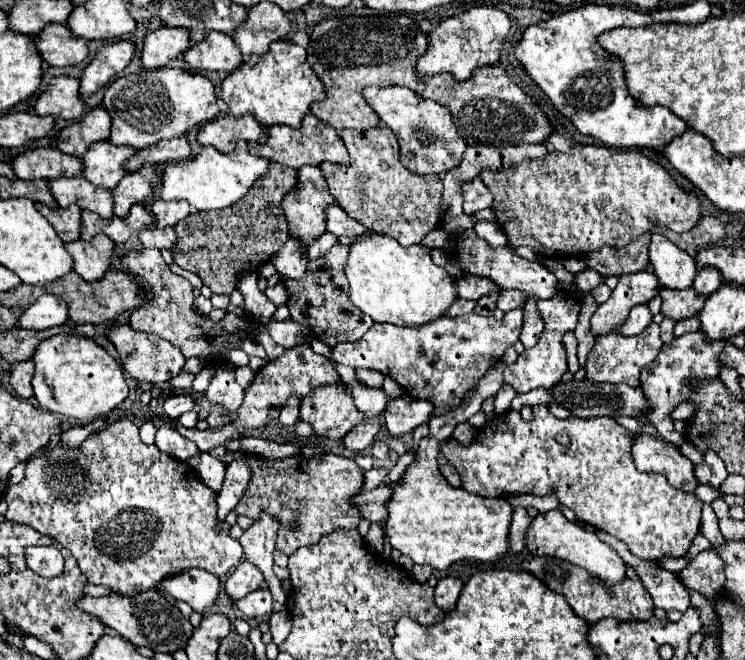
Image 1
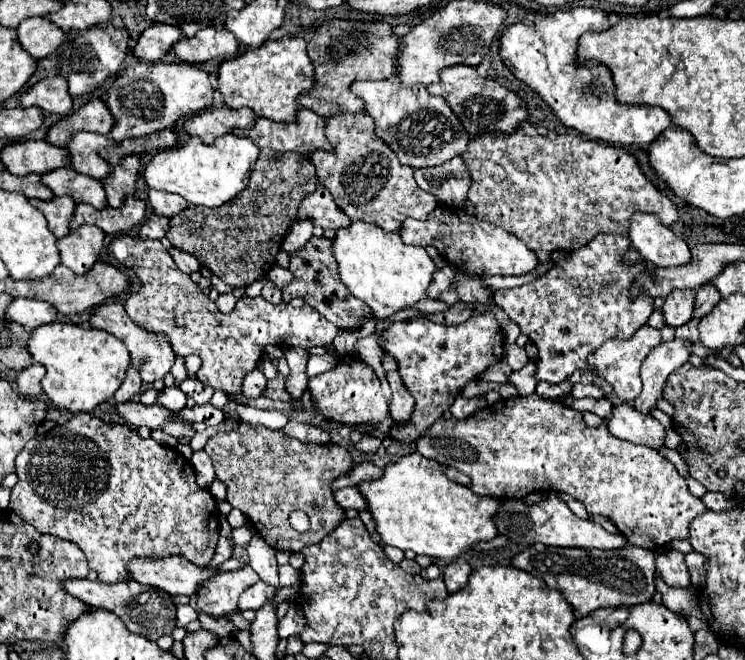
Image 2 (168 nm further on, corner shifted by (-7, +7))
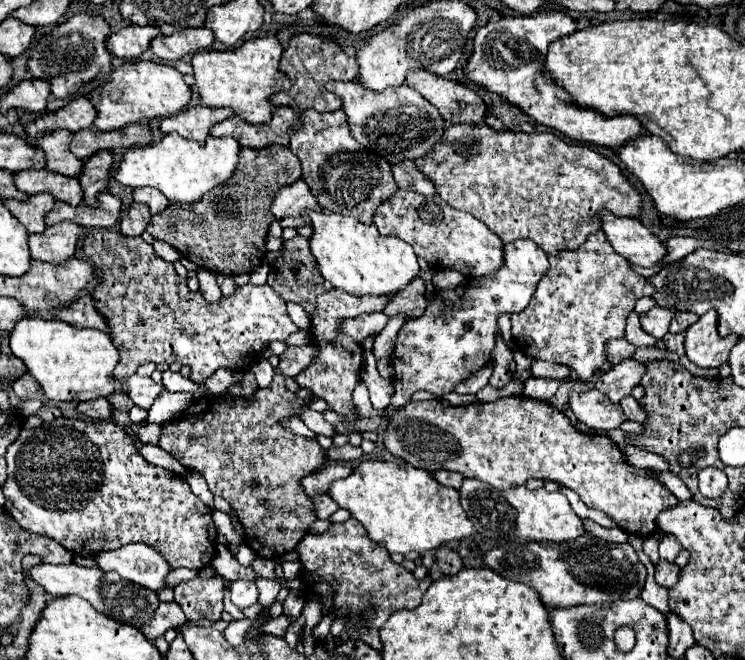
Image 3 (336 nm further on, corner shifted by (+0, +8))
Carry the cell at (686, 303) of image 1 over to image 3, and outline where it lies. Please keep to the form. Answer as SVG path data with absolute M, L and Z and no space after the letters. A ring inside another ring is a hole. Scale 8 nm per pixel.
M654 306L650 312L646 312L646 314L640 316L640 324L642 324L642 328L644 328L648 334L652 334L654 338L660 340L660 338L668 332L670 320L672 320L674 314L676 314L676 310L672 310L672 308Z

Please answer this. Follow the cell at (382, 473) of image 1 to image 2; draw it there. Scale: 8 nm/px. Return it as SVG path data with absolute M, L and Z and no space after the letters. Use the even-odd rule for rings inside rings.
M359 463L355 467L351 467L351 471L347 471L343 477L337 477L333 483L331 483L331 489L337 491L337 489L343 489L343 487L355 487L359 485L361 481L375 481L383 475L383 469L373 465L373 463Z

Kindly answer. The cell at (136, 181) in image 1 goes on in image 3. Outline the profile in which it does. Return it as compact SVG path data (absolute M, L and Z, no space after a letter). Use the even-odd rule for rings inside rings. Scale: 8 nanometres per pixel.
M100 150L92 158L84 162L84 172L80 174L80 184L84 188L84 204L96 206L98 194L108 188L110 182L110 170L112 170L112 152Z

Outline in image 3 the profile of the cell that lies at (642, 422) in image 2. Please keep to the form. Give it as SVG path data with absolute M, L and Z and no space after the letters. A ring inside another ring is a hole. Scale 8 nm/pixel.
M596 388L588 390L586 394L572 392L570 394L570 408L574 410L576 418L588 424L594 430L612 430L618 428L622 422L628 420L620 404L612 404L604 394Z

